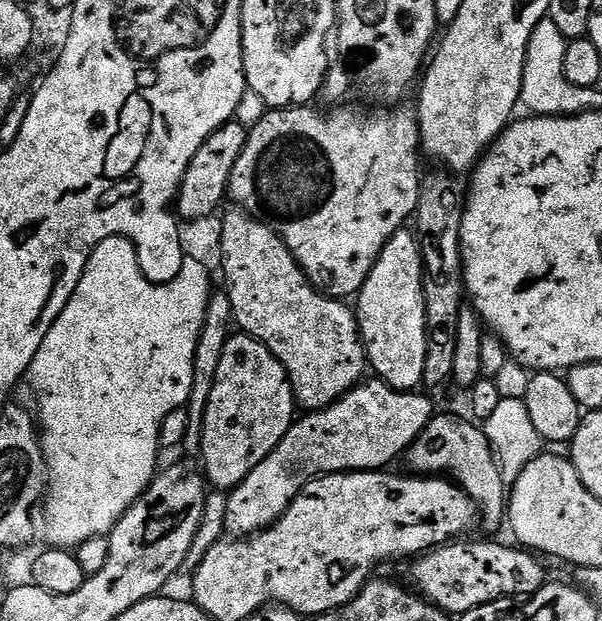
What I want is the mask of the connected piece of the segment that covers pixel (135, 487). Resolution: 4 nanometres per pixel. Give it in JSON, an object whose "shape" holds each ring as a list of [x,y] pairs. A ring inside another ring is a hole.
{"shape":[[[115,235],[102,241],[88,254],[86,269],[82,273],[70,301],[66,301],[66,309],[62,309],[62,313],[58,313],[54,325],[50,325],[50,333],[46,333],[42,345],[38,345],[38,353],[34,353],[34,361],[28,366],[26,376],[26,383],[32,386],[32,391],[36,394],[34,411],[38,416],[40,426],[40,445],[44,448],[46,502],[43,504],[45,507],[42,535],[52,542],[49,544],[53,548],[75,549],[78,545],[82,545],[82,541],[90,541],[90,537],[111,535],[120,518],[130,509],[130,505],[134,505],[134,501],[138,501],[138,497],[156,478],[158,474],[156,454],[162,451],[159,437],[162,423],[174,410],[185,406],[190,397],[190,389],[194,380],[195,350],[198,347],[200,330],[206,317],[210,292],[213,290],[212,283],[208,278],[210,278],[210,272],[203,268],[198,261],[185,258],[182,273],[178,273],[178,277],[174,277],[174,281],[151,283],[144,276],[142,257],[136,251],[136,244],[124,238],[123,235]]]}

